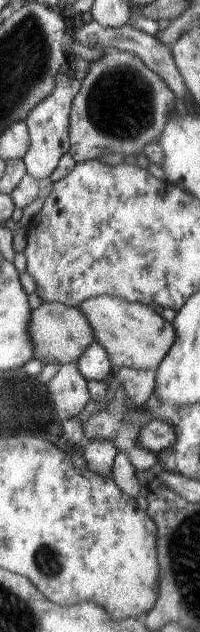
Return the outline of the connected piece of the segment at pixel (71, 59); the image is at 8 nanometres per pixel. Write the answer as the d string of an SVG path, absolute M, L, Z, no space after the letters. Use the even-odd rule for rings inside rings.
M68 55L65 58L64 66L56 72L55 89L51 95L41 101L33 111L29 112L24 123L29 133L29 151L23 157L26 173L37 180L45 179L55 171L58 161L67 154L70 148L70 113L74 97L82 87L83 80L87 75L89 62L83 61L77 55Z

